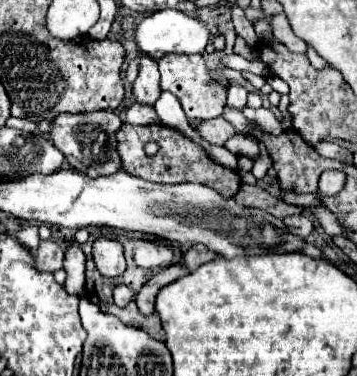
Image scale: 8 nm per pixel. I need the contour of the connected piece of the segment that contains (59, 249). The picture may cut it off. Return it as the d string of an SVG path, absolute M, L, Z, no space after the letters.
M42 240L36 250L36 268L56 272L62 268L66 248L62 244L56 244L54 240Z

